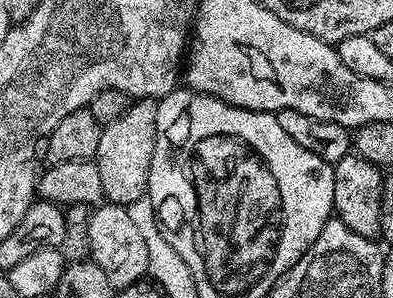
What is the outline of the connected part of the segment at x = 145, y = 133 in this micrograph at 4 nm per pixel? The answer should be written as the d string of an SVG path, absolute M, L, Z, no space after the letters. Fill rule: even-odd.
M135 99L123 116L103 127L93 162L97 165L97 173L101 173L101 189L106 202L130 205L146 196L153 153L160 146L158 108L159 104L154 99Z

